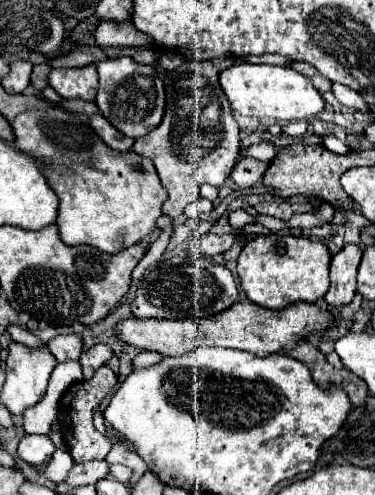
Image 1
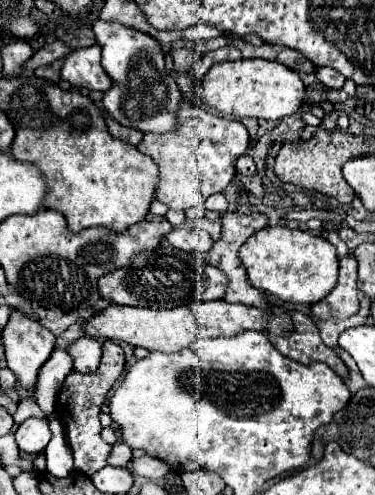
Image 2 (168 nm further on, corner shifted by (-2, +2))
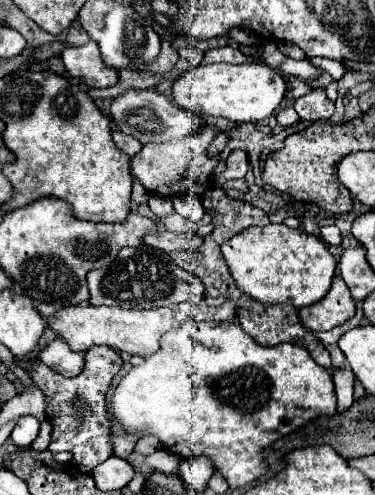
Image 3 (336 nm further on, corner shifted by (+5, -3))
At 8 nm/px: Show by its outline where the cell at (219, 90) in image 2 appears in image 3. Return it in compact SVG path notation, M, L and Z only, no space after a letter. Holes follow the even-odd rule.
M198 64L172 84L172 104L202 116L222 116L230 122L262 122L282 102L286 80L268 64Z

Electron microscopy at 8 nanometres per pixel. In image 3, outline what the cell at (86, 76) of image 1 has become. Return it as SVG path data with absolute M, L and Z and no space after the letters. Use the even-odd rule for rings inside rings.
M88 42L80 48L68 46L62 52L62 60L70 76L80 78L90 88L108 88L118 82L118 70L104 64L96 42Z

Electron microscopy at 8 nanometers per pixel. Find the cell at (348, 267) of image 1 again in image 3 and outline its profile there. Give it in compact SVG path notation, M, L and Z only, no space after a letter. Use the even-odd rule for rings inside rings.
M336 276L326 298L312 306L300 308L298 314L304 328L308 328L310 332L324 332L350 320L354 316L354 310L354 300L346 282L340 276Z

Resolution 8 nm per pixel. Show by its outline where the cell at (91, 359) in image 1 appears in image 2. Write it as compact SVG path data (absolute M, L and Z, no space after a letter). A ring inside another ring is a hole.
M81 337L67 347L73 357L73 367L79 373L95 373L101 363L101 343L93 337Z

